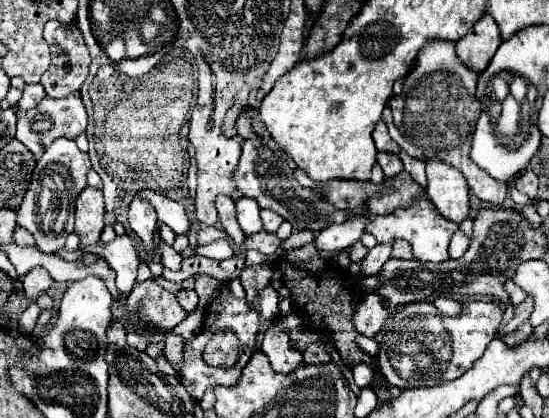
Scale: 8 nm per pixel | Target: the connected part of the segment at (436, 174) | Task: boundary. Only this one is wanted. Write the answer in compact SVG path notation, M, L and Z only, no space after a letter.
M427 159L427 193L445 219L461 223L469 217L469 187L455 167Z

